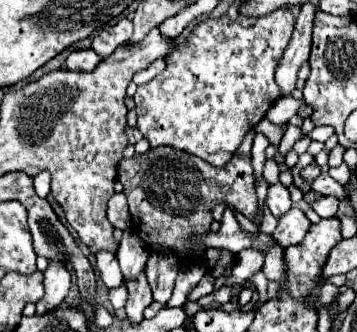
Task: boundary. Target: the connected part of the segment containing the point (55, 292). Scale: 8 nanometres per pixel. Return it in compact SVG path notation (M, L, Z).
M51 261L49 269L45 271L45 295L41 301L37 301L35 315L47 313L47 307L61 305L69 293L69 285L71 285L71 277L65 265L59 261Z

